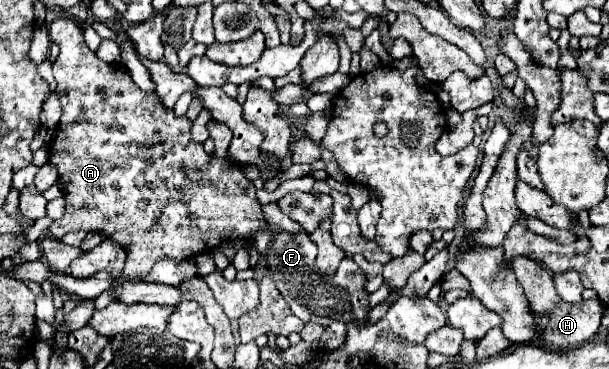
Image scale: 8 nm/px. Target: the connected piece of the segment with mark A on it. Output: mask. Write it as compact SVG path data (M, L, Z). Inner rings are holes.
M58 18L50 24L50 40L54 44L60 46L60 54L58 58L54 60L52 64L52 72L54 72L54 78L56 78L56 94L60 98L60 104L62 104L62 118L60 118L60 124L56 128L56 136L54 140L50 142L48 150L50 150L50 162L56 164L58 168L58 174L60 174L60 186L62 186L62 192L64 192L64 198L66 198L66 214L56 220L52 226L50 226L50 236L60 240L64 234L68 232L80 232L80 230L86 230L86 232L102 232L106 234L110 240L118 242L126 254L128 254L128 260L126 260L126 270L124 270L124 276L128 278L142 278L150 268L152 264L162 258L162 256L170 256L174 260L182 260L182 258L194 258L196 254L202 254L202 252L210 252L214 250L216 246L220 246L222 242L228 242L228 240L234 240L234 238L248 238L252 236L260 226L264 226L264 214L262 214L262 204L256 196L256 188L254 184L244 176L244 168L236 162L236 160L228 160L228 158L218 158L216 154L208 154L202 144L198 142L192 142L190 140L190 126L192 122L188 118L176 118L172 110L168 110L154 92L142 92L130 78L130 72L126 68L122 68L120 64L108 64L104 60L100 60L96 56L96 52L92 52L86 42L84 42L84 34L82 34L82 26L78 22L74 22L72 18Z

